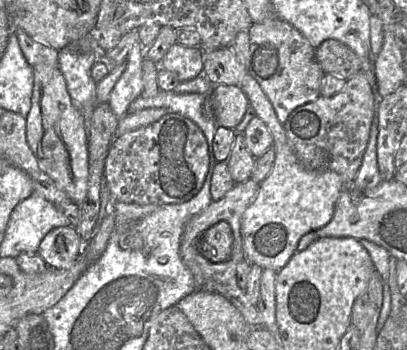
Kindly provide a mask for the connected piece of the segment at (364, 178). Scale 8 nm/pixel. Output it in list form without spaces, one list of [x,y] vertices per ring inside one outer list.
[[[377,109],[371,125],[369,141],[363,156],[362,164],[353,182],[358,190],[372,189],[382,181],[377,161],[378,119]]]

